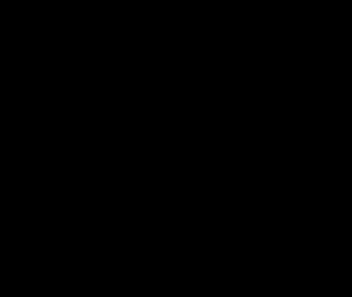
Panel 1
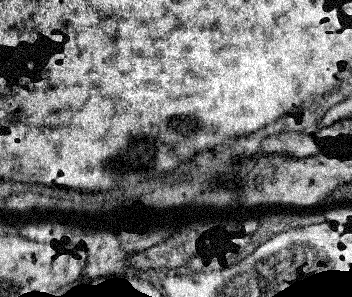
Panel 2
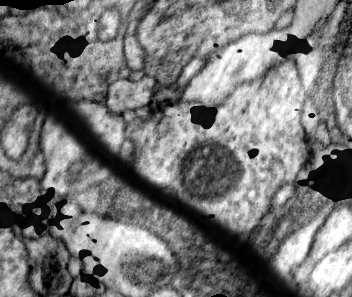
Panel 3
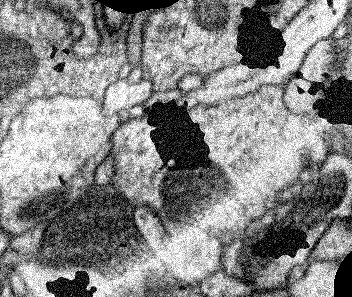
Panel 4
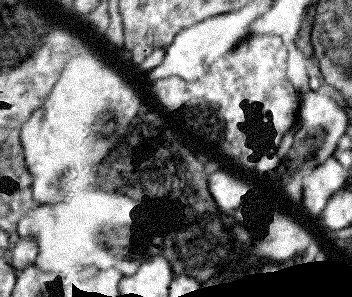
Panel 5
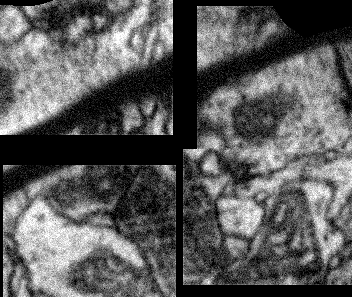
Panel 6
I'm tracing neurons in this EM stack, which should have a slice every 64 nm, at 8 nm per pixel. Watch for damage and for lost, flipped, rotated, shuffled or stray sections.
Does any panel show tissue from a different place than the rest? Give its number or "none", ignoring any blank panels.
2

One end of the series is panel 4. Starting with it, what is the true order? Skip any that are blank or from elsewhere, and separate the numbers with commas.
4, 3, 5, 6

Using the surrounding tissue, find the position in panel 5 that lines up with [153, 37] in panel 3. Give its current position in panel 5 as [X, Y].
[130, 9]

